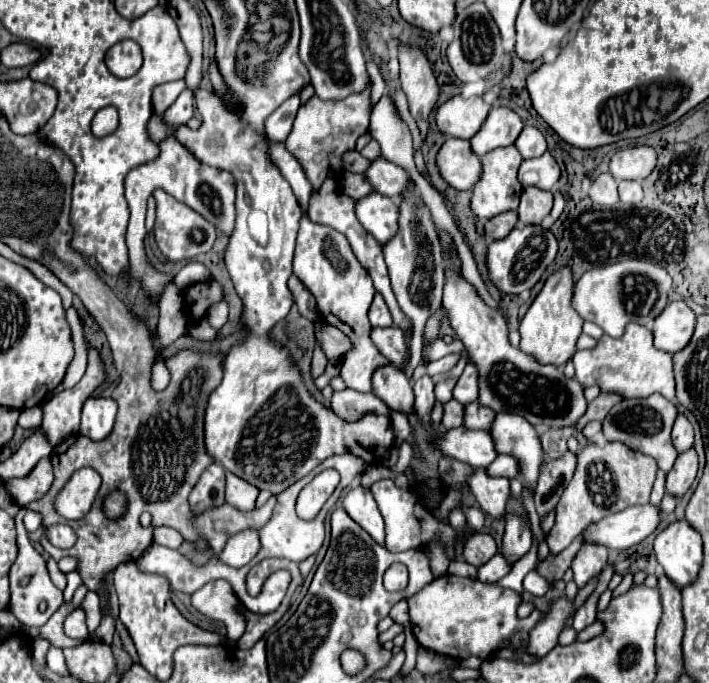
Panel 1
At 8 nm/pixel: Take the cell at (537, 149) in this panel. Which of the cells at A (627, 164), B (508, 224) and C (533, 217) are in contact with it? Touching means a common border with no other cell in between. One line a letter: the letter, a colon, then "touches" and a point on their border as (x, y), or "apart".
A: apart
B: apart
C: apart

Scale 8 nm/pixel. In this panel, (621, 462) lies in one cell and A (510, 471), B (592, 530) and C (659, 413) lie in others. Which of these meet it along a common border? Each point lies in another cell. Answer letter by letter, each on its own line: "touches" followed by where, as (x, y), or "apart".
A: apart
B: touches (613, 513)
C: touches (636, 450)

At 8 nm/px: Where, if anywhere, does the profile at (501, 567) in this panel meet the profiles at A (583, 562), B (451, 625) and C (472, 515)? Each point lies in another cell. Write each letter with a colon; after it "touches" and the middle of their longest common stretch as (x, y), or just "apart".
A: apart
B: touches (485, 582)
C: apart

